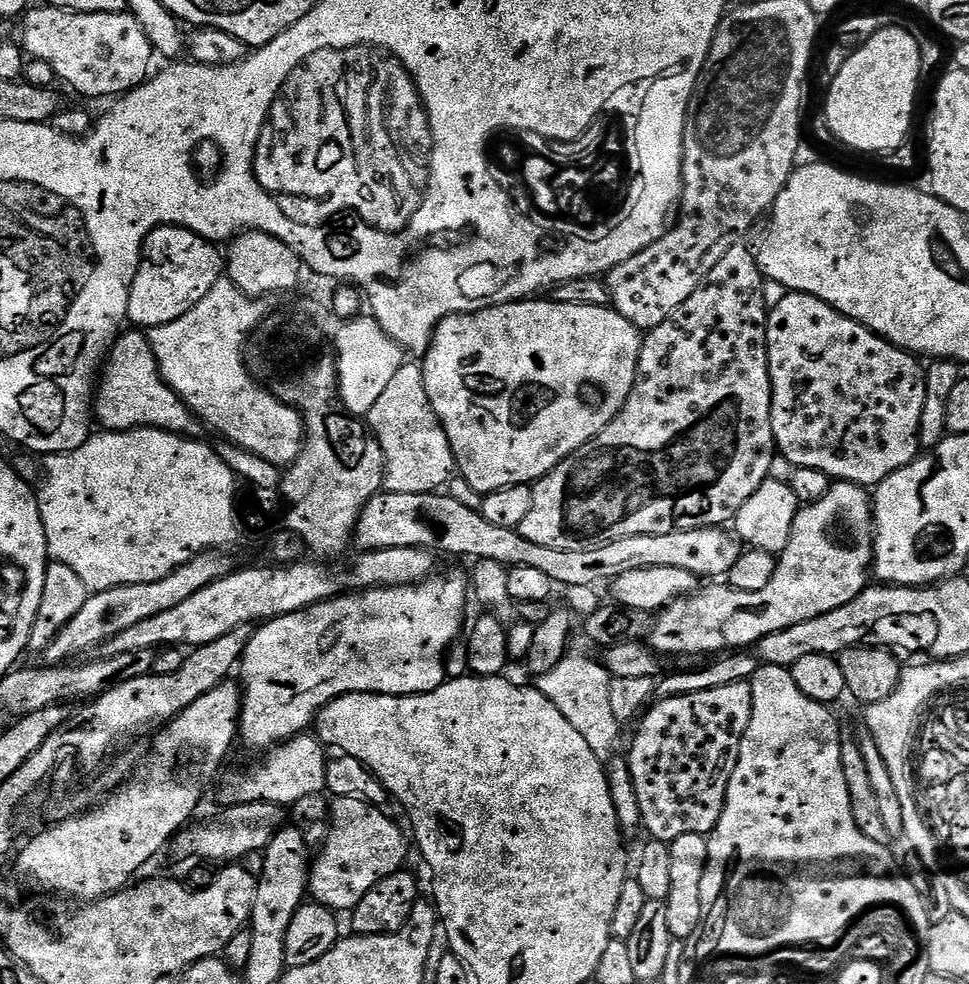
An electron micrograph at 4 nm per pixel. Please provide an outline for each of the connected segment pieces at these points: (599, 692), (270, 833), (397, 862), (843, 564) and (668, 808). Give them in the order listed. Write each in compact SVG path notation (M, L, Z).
M569 651L548 673L538 676L538 687L541 694L550 698L558 710L562 710L562 718L586 738L590 750L599 760L607 761L613 755L612 747L620 736L622 722L614 718L614 709L610 706L610 686L614 677L608 673L599 659L583 656L580 652Z
M270 802L237 804L229 807L227 811L221 820L212 820L209 824L193 823L191 826L181 828L170 845L170 852L180 860L239 862L246 854L263 852L270 838L274 838L274 834L278 834L278 830L286 824L285 809Z
M335 797L330 804L330 823L320 852L315 853L308 873L308 891L315 903L337 914L348 914L382 878L405 867L410 840L387 816L387 811L358 798Z
M829 483L826 494L822 494L818 502L803 505L794 518L794 530L790 534L790 542L786 550L779 553L774 578L770 578L766 587L747 592L729 588L724 582L712 582L709 583L712 584L709 588L697 587L691 596L683 596L670 602L660 609L658 615L651 621L646 640L652 651L664 658L667 656L712 658L729 650L744 650L759 644L762 638L766 638L766 634L774 634L774 630L786 630L798 622L818 618L818 614L830 614L830 610L838 610L838 606L846 606L846 602L858 598L858 594L870 584L874 535L872 501L873 497L859 484Z
M745 682L718 686L714 690L698 690L694 694L665 696L657 699L639 717L635 725L636 737L632 740L632 749L626 752L626 759L634 782L634 794L638 796L640 822L651 839L670 842L682 838L682 834L708 836L716 829L726 802L726 790L740 757L740 743L746 726L750 726L751 713L752 685Z

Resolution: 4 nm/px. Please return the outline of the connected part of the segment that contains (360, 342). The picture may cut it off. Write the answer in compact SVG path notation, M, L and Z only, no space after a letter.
M362 314L343 324L345 325L337 336L334 336L340 400L349 415L360 418L366 416L375 402L378 402L379 395L386 390L387 384L406 362L406 353L385 334L380 324L370 314Z

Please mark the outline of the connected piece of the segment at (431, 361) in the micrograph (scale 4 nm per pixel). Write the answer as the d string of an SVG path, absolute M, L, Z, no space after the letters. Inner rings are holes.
M529 298L512 300L508 304L499 304L486 310L448 316L434 330L432 341L422 357L422 367L430 406L434 406L434 414L438 414L440 425L446 430L446 438L452 447L459 475L464 475L465 482L474 491L487 494L515 484L531 486L546 474L550 474L554 466L558 466L565 458L576 453L583 444L593 440L623 410L626 398L630 398L630 390L636 381L641 343L641 329L626 322L626 318L622 318L622 314L618 314L611 306L574 306L556 304L551 298Z

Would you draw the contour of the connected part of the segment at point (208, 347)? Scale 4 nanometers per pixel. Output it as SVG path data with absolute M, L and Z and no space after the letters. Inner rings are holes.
M221 278L214 282L214 286L210 286L210 294L206 294L206 298L198 302L198 306L186 310L182 318L166 322L166 326L147 329L146 335L164 381L184 399L185 404L207 427L209 424L210 427L217 428L221 437L258 454L258 458L266 458L266 462L287 466L293 464L304 449L304 419L292 405L283 404L267 387L261 386L248 370L246 349L250 337L265 319L263 310L256 304L259 303L238 290L232 280Z

